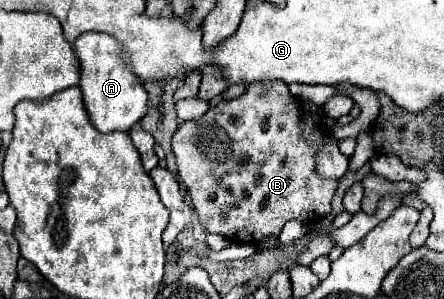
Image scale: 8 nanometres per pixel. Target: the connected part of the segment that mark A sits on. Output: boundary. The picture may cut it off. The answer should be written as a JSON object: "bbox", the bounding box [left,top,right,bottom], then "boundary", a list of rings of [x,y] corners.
{"bbox":[74,33,148,133],"boundary":[[[88,33],[80,35],[80,39],[74,43],[74,49],[82,67],[80,89],[92,125],[100,133],[130,131],[132,125],[136,125],[148,113],[148,93],[142,81],[130,69],[130,63],[124,57],[124,47],[112,35]]]}

